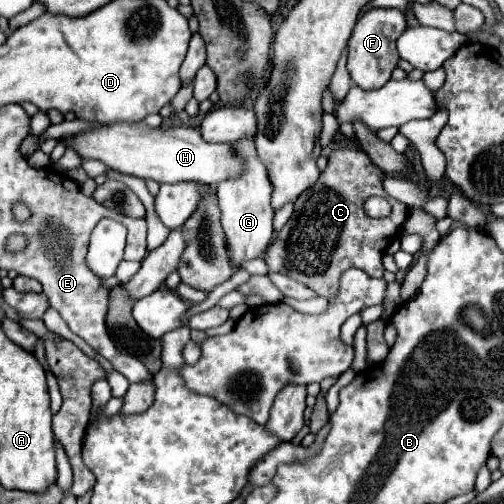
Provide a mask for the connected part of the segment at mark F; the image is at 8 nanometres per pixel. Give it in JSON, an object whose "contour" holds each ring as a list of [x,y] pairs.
{"contour":[[[370,9],[358,19],[352,37],[348,41],[348,49],[350,49],[348,71],[358,87],[376,89],[390,79],[400,59],[396,51],[396,39],[404,33],[404,29],[406,29],[406,19],[404,13],[398,9]]]}

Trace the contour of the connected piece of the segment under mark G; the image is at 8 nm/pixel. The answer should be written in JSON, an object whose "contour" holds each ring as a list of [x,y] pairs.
{"contour":[[[244,139],[244,143],[234,143],[234,149],[238,151],[238,155],[244,155],[246,175],[240,175],[240,179],[230,179],[230,181],[220,183],[218,201],[220,201],[220,209],[222,209],[222,227],[224,227],[224,233],[228,239],[230,261],[234,267],[240,269],[244,261],[262,257],[266,253],[268,245],[272,243],[274,211],[270,207],[272,185],[268,183],[268,173],[264,171],[264,163],[260,163],[260,159],[256,159],[254,141]]]}

